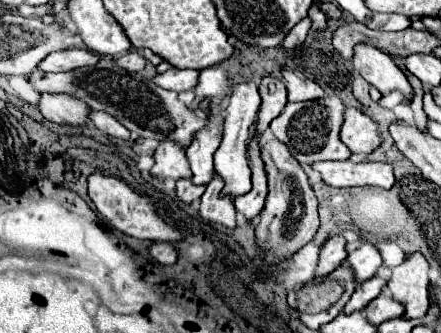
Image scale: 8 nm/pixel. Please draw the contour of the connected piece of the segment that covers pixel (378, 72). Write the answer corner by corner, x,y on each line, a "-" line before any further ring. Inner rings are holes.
361,43
355,47
355,55
351,61
353,61
353,67
363,75
363,79
367,79
373,87
377,87
381,91
381,95
399,91
405,95
407,101
409,101
409,97
415,95
409,79
393,63
393,59
387,53

